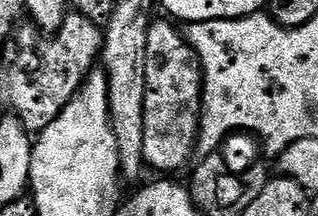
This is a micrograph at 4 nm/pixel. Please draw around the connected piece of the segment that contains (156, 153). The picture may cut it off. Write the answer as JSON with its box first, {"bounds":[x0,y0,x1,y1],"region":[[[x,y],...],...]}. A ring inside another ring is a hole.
{"bounds":[143,19,201,174],"region":[[[154,19],[147,34],[145,59],[145,97],[143,98],[143,158],[157,174],[173,174],[197,152],[197,135],[201,129],[201,59],[189,44],[186,33],[168,19]]]}

